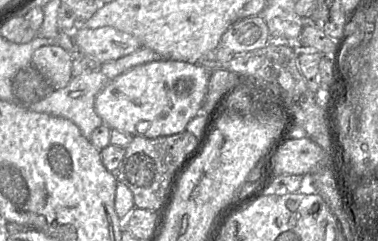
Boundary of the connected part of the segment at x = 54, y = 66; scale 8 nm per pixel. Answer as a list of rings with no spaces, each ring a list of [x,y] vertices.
[[[60,46],[39,47],[32,55],[31,64],[54,90],[66,87],[72,78],[72,57]]]

